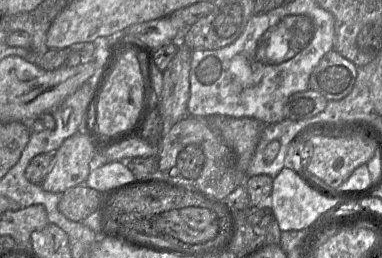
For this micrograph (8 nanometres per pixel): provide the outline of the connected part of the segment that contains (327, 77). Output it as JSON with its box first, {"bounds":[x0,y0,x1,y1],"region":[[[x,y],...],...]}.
{"bounds":[309,49,357,101],"region":[[[334,49],[326,53],[309,78],[309,89],[323,95],[328,101],[340,100],[346,97],[355,84],[357,67]]]}

